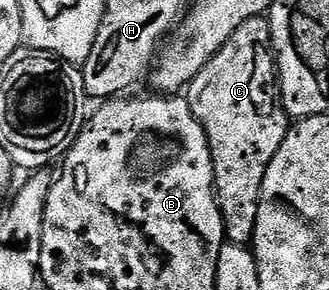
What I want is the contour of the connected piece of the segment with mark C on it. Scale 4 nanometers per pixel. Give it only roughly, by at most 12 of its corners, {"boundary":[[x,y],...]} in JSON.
{"boundary":[[269,18],[186,86],[224,236],[248,245],[290,128]]}

